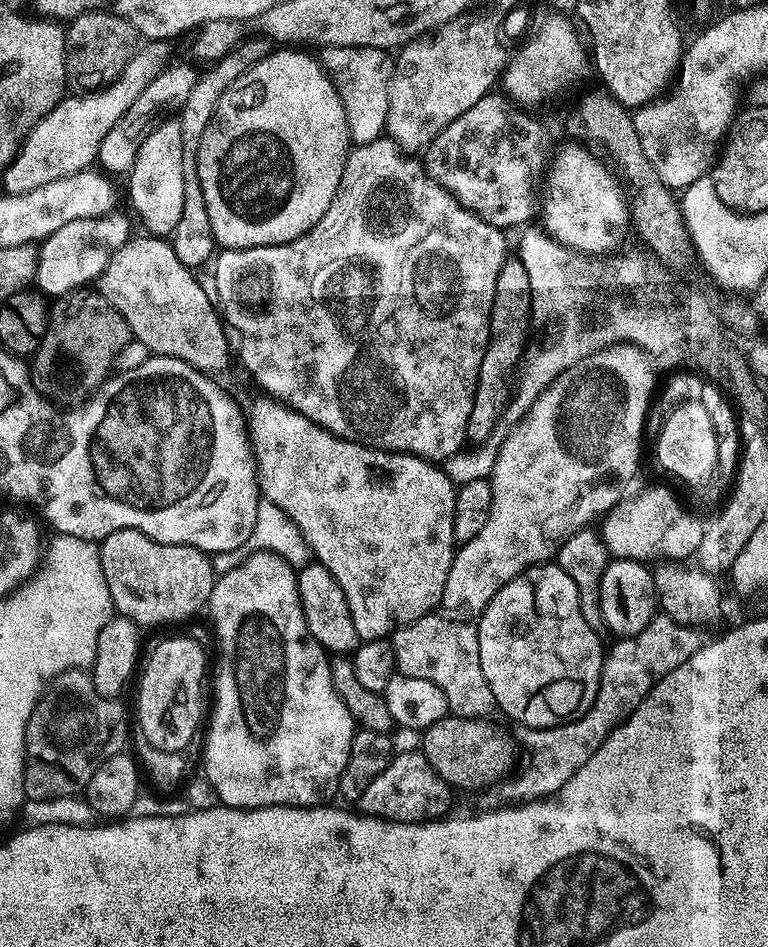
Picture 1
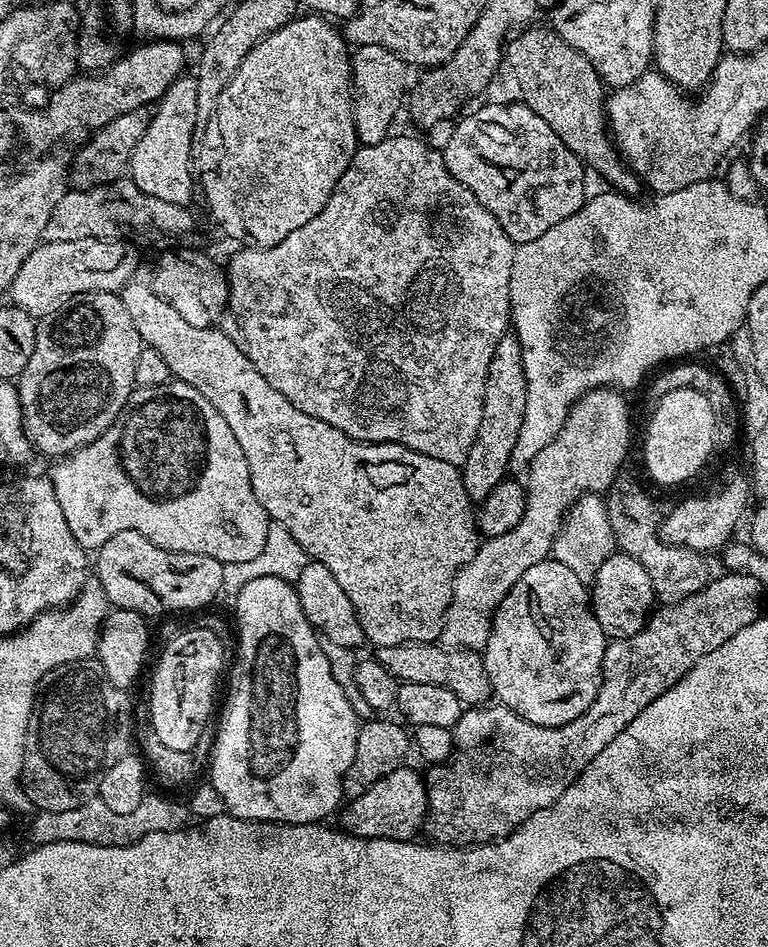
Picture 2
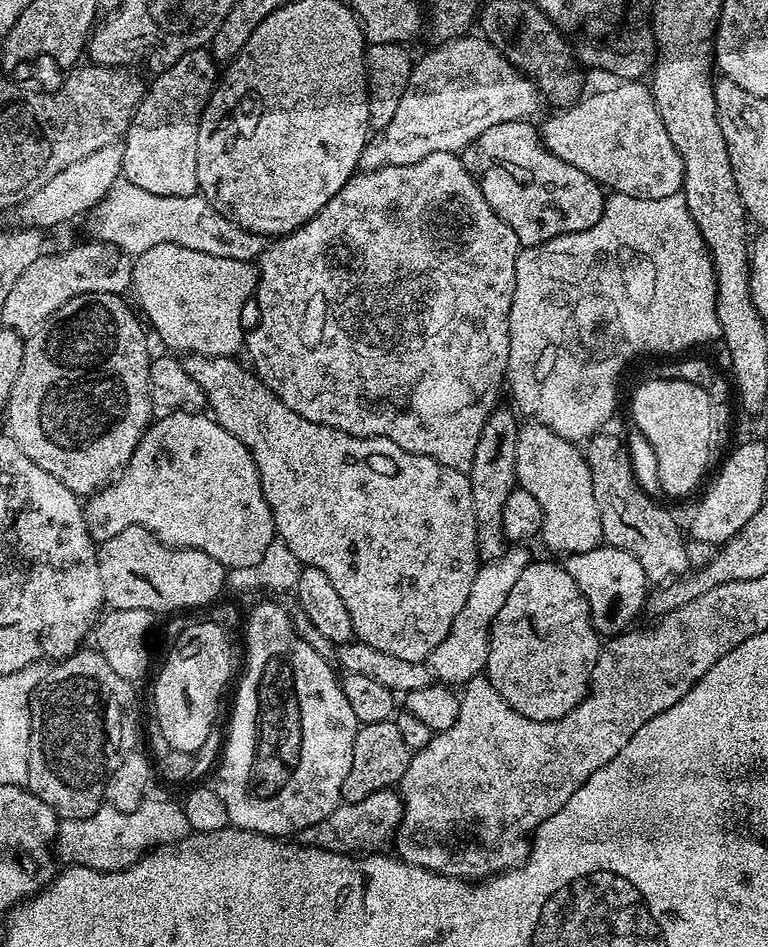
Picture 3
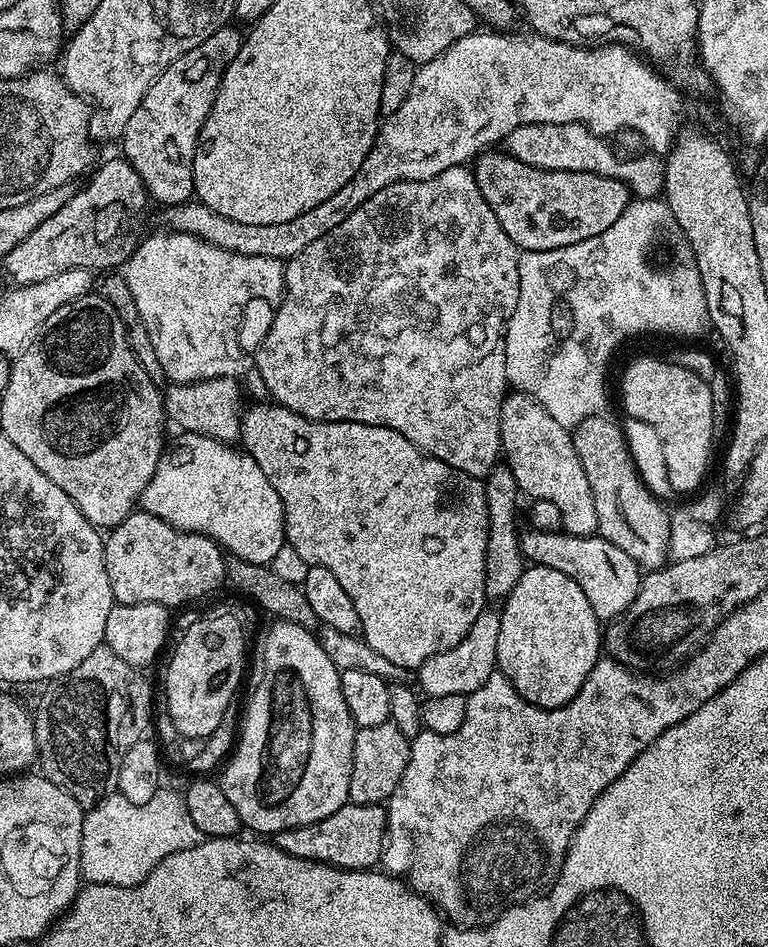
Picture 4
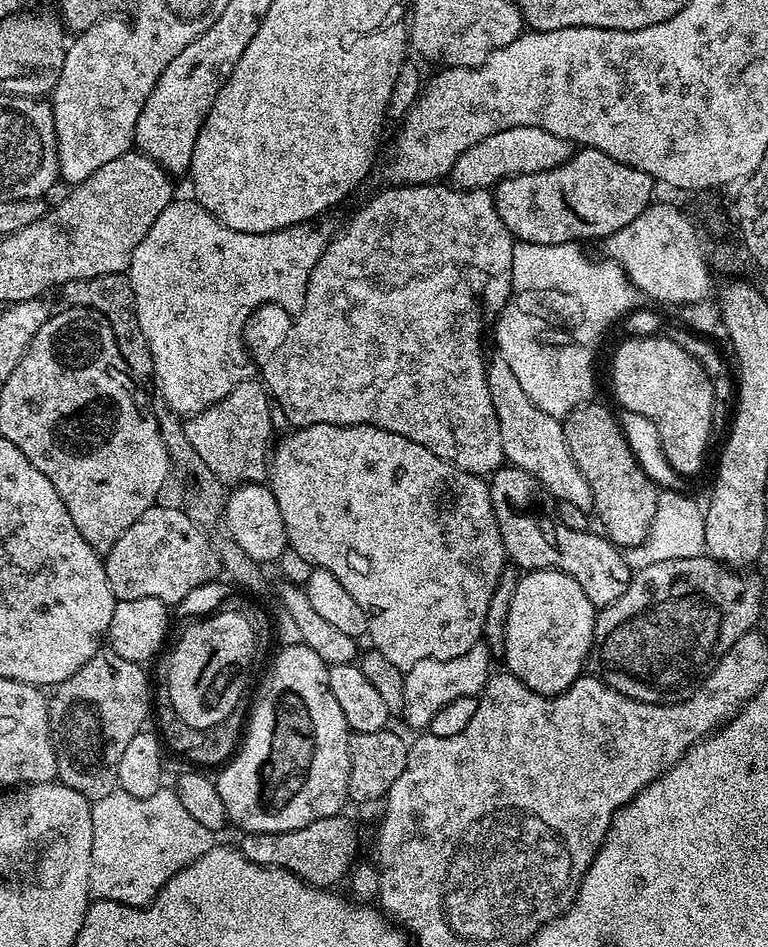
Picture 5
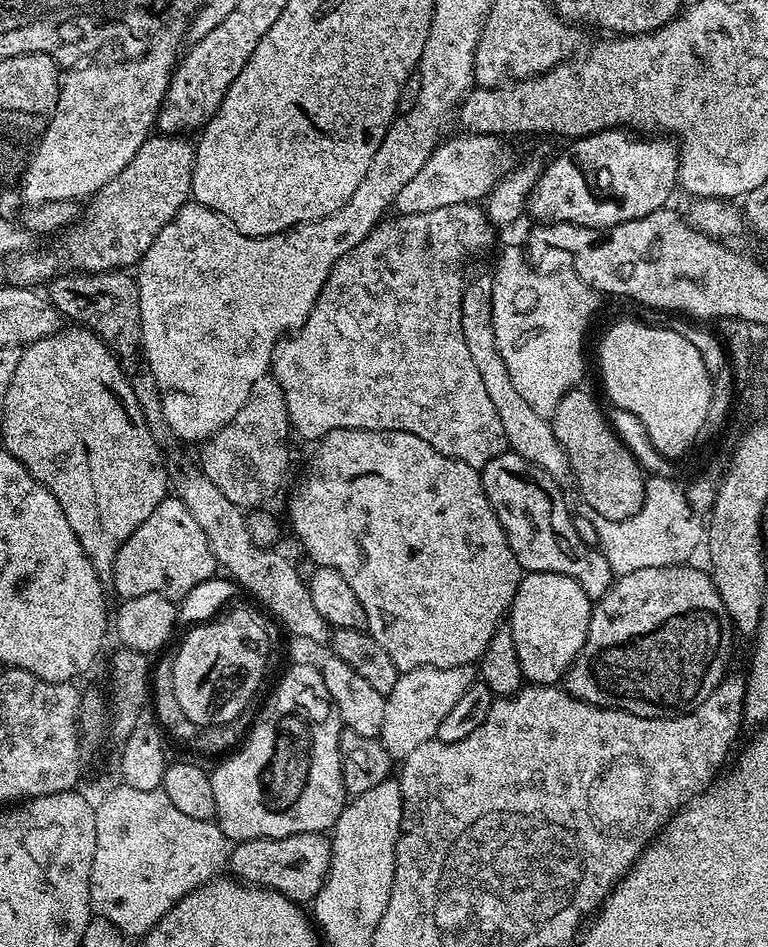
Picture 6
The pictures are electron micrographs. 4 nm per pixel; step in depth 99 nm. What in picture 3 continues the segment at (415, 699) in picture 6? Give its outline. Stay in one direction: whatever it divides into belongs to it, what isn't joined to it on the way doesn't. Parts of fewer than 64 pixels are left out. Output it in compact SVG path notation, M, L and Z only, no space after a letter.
M509 547L497 560L481 563L476 569L474 586L470 586L466 606L462 606L458 618L454 618L450 634L446 634L443 642L427 658L426 663L437 681L449 686L463 686L487 669L488 635L492 632L492 624L498 618L498 610L502 610L506 603L510 590L514 590L514 582L518 582L522 570L526 570L530 562L530 556L524 548L526 547Z

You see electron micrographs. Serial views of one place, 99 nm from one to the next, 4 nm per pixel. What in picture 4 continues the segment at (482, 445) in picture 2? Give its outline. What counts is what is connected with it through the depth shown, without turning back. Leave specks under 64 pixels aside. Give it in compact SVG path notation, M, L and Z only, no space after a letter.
M497 463L495 468L483 477L484 497L488 511L488 538L486 540L486 590L485 597L489 601L507 600L509 594L518 586L518 578L522 578L526 561L520 545L521 529L516 528L516 503L522 499L522 493L514 474L507 463Z

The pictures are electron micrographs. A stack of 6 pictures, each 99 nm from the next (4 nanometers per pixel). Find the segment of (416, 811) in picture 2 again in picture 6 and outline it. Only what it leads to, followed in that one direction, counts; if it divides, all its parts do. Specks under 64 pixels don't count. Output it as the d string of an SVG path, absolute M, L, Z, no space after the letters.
M307 832L306 834L290 834L286 838L271 840L258 838L257 840L241 840L231 849L230 868L243 883L254 884L257 888L272 888L284 896L304 906L316 899L318 890L322 890L324 879L328 876L332 861L332 841L323 832Z

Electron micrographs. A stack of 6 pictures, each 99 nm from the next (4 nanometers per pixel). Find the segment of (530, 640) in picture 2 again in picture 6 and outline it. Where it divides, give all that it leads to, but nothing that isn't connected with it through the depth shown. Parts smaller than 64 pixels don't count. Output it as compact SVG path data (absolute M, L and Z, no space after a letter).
M529 572L521 579L510 609L510 627L527 681L536 686L556 686L565 679L588 637L592 606L582 586L569 576Z

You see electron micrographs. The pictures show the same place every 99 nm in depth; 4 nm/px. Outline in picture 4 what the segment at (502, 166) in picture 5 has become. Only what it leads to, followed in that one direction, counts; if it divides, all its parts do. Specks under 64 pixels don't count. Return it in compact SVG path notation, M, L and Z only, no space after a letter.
M523 124L508 135L506 151L520 162L542 170L555 172L589 172L599 176L618 178L636 198L656 198L664 190L664 170L655 155L632 156L623 160L605 137L595 136L585 124Z

